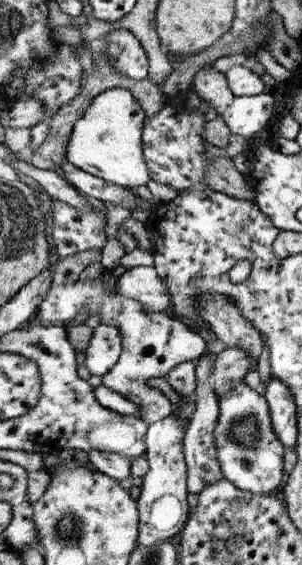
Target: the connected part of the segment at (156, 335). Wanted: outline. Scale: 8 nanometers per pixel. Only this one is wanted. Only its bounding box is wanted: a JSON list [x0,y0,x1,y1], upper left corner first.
[38,278,209,426]

